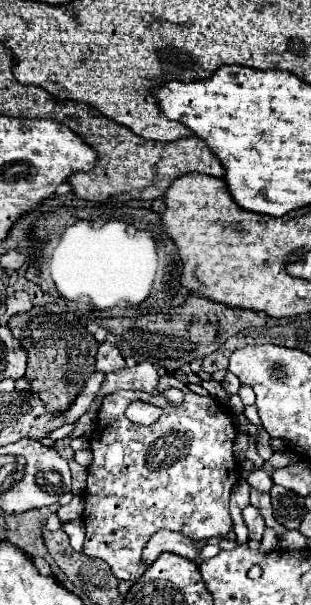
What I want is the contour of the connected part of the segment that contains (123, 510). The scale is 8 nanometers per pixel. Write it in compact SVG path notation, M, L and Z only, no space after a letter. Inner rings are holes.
M173 375L159 377L157 393L145 391L115 391L99 409L97 427L91 433L91 451L93 463L87 469L87 487L83 493L85 499L85 555L103 559L117 579L139 579L147 567L141 567L141 551L147 539L159 531L179 531L193 541L205 541L211 537L225 537L233 531L233 519L229 513L229 497L235 483L241 479L241 467L233 457L233 441L237 435L237 425L229 409L221 407L213 397L203 397L187 389L185 383ZM177 387L185 393L185 401L177 407L171 407L163 395L165 389ZM135 399L149 401L163 409L159 421L149 427L139 427L125 417L125 409Z

